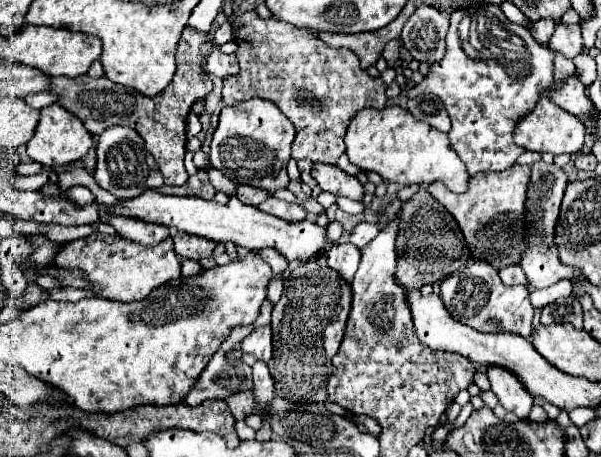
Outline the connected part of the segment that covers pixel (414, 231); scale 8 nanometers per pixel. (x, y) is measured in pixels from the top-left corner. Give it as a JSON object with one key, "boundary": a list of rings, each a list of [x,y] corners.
{"boundary":[[[422,187],[412,199],[402,205],[402,223],[396,241],[398,269],[396,277],[404,289],[420,289],[426,283],[436,283],[466,267],[470,261],[470,249],[456,223],[456,219]]]}

